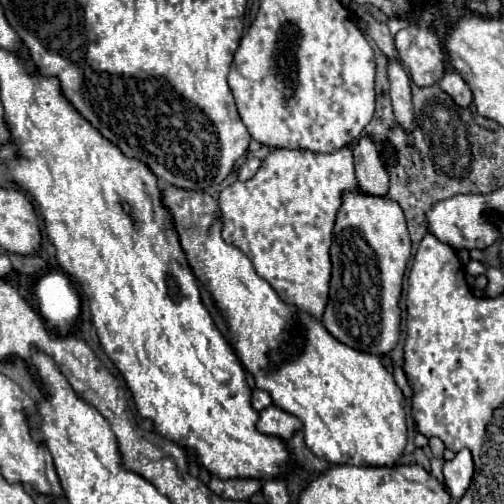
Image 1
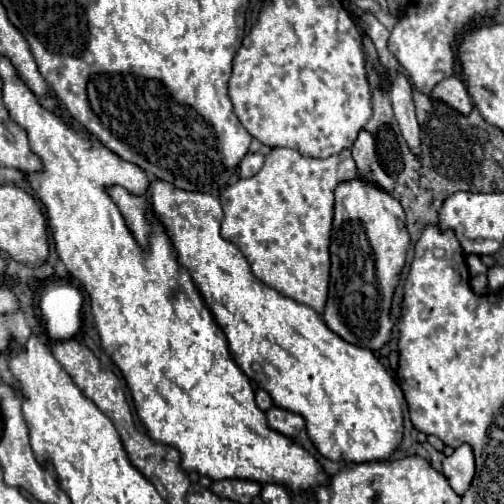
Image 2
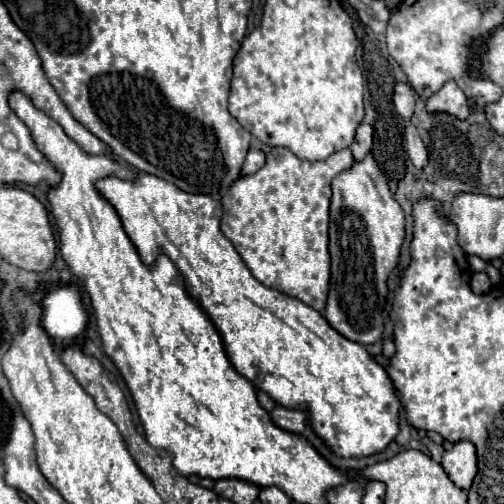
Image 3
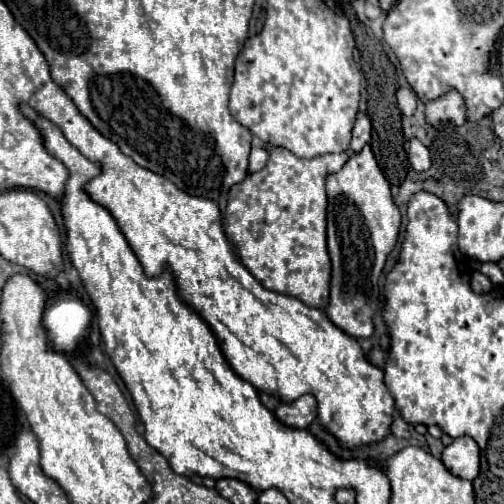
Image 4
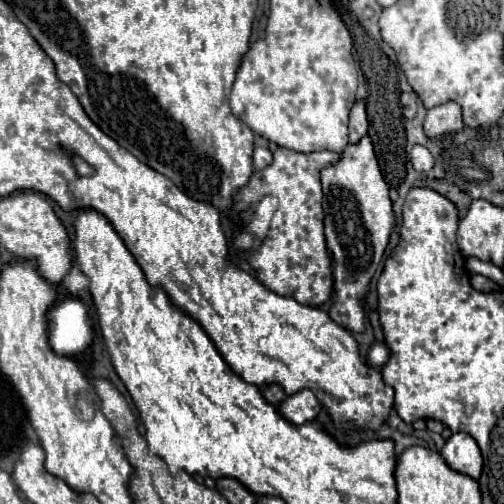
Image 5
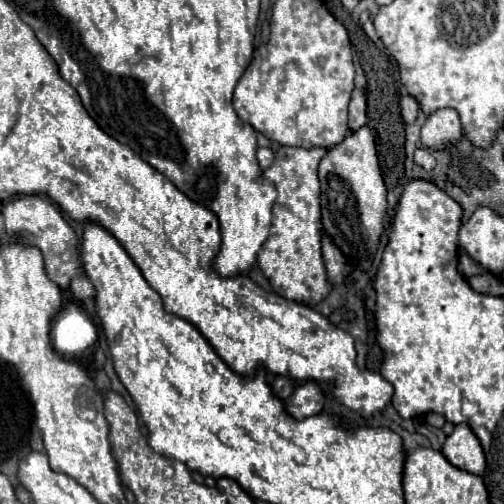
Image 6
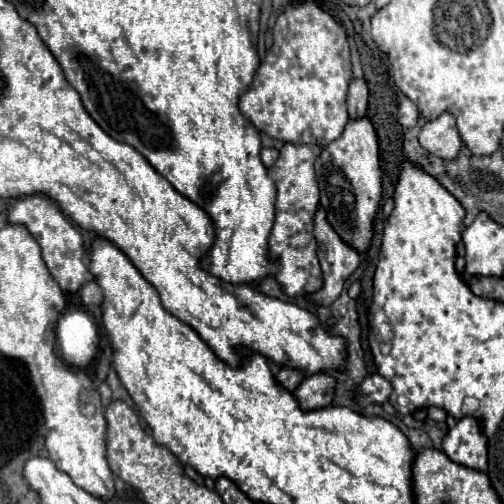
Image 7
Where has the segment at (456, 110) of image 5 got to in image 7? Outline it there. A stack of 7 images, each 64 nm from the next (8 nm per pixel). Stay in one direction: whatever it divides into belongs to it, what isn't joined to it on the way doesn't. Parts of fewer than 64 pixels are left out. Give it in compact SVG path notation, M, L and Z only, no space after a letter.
M442 112L438 118L426 122L418 140L424 150L444 158L456 156L456 152L460 152L462 148L462 140L456 128L456 118L450 112Z

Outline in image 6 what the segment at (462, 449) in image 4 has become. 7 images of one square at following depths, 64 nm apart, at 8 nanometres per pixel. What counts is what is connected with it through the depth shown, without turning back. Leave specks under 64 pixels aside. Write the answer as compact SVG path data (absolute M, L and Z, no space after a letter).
M458 424L454 432L446 438L442 446L442 454L446 460L470 474L484 474L486 458L480 448L478 438L472 434L472 430L466 424Z

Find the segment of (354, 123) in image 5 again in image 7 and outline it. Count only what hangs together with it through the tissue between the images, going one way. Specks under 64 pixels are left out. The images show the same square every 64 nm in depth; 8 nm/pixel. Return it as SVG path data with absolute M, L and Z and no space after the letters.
M352 80L348 90L348 114L352 120L364 118L368 106L368 88L364 80Z

